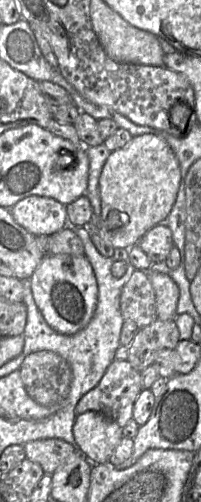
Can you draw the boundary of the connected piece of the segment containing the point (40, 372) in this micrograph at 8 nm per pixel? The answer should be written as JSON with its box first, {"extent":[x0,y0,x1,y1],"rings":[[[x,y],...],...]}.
{"extent":[19,350,72,405],"rings":[[[41,350],[30,353],[23,360],[19,371],[28,395],[40,405],[54,405],[69,394],[72,369],[55,352]]]}

